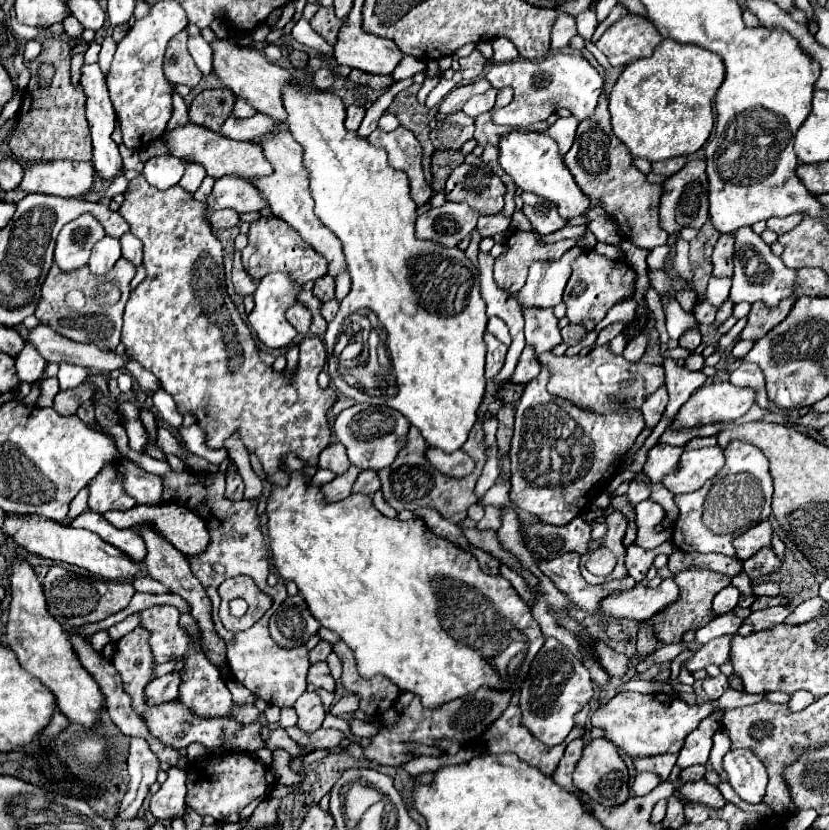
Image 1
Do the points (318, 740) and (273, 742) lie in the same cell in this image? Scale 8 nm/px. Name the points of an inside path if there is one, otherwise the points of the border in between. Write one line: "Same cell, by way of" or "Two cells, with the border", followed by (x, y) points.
Two cells, with the border (286, 730), (286, 733), (297, 744), (300, 744), (301, 748), (304, 748), (308, 751)

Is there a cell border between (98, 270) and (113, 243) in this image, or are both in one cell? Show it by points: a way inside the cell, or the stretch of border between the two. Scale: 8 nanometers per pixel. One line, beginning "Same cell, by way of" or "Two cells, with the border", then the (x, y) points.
Same cell, by way of (101, 257)

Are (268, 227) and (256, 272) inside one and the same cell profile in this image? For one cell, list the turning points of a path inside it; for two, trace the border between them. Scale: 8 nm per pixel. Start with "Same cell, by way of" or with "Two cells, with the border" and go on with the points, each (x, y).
Same cell, by way of (265, 263), (258, 272)

